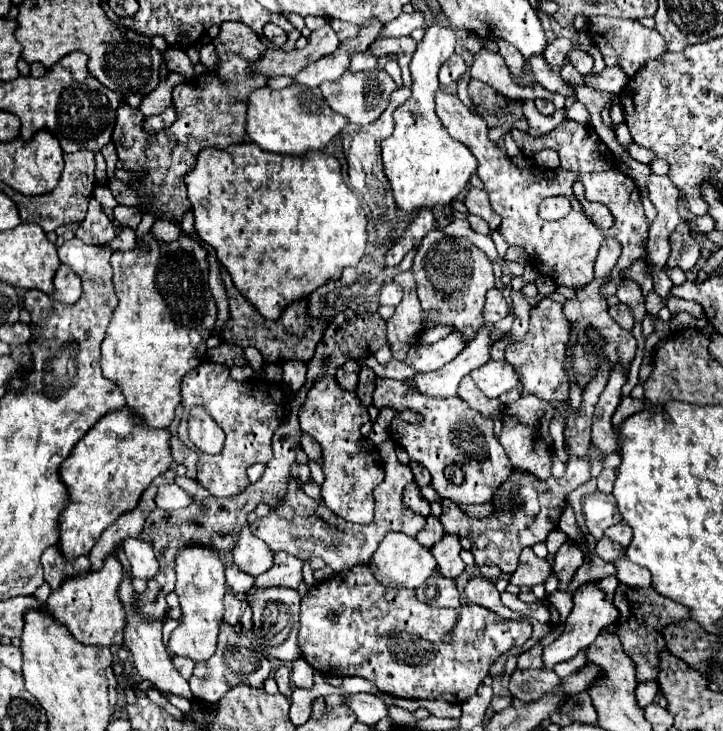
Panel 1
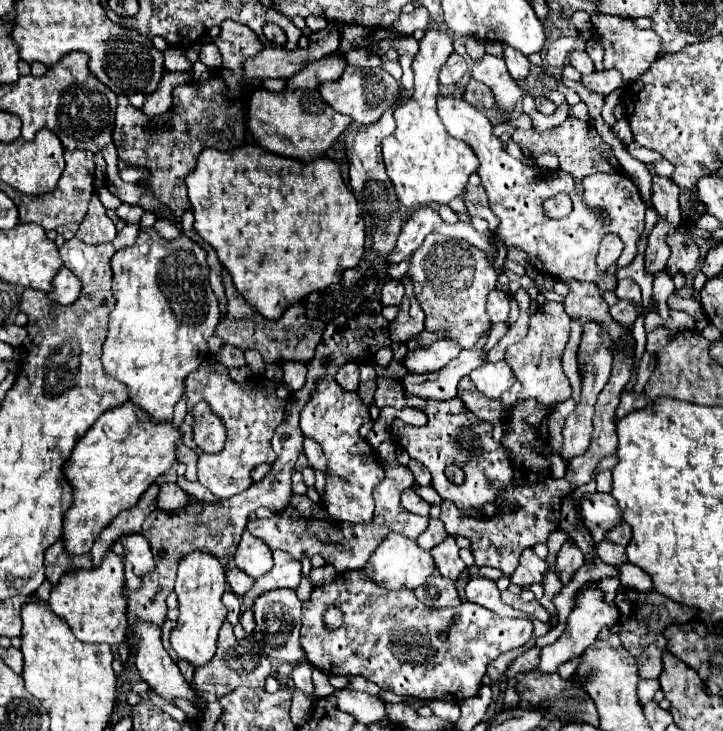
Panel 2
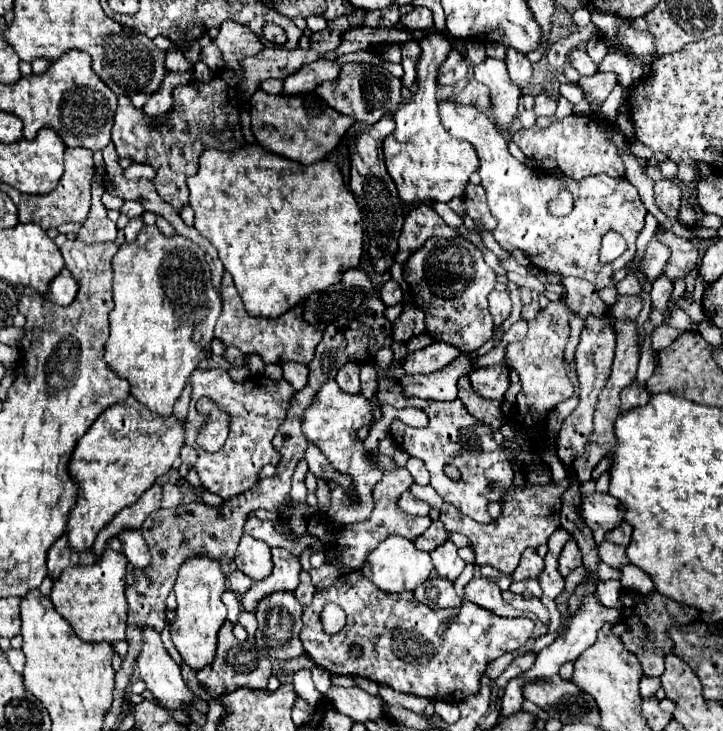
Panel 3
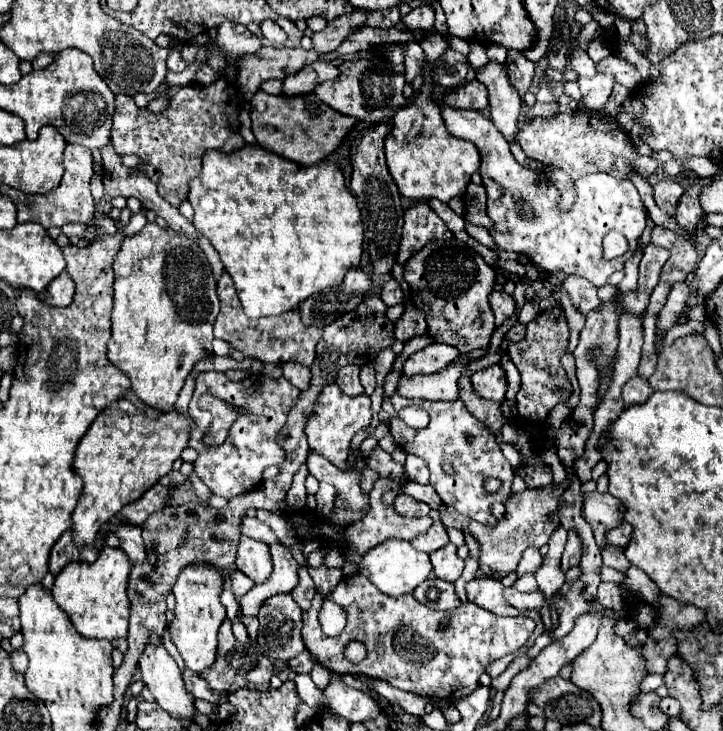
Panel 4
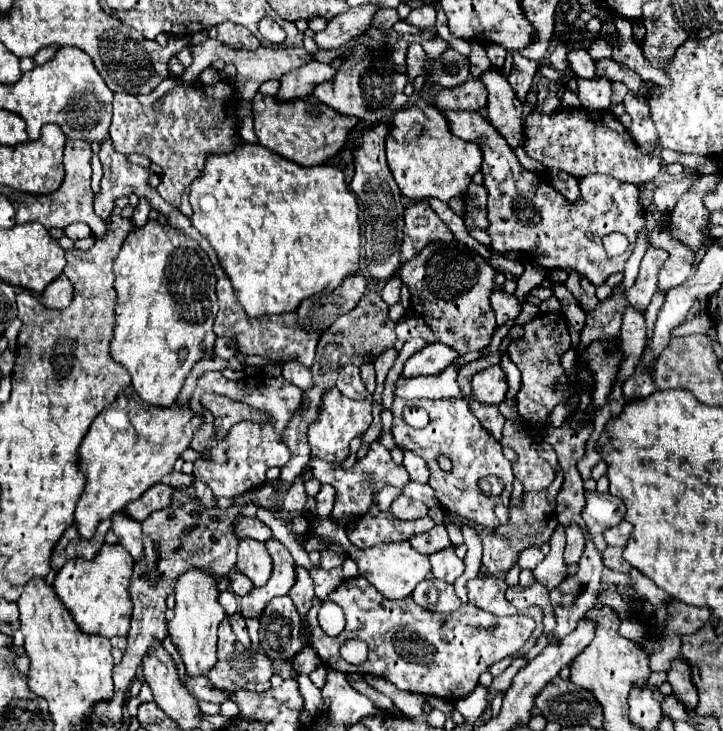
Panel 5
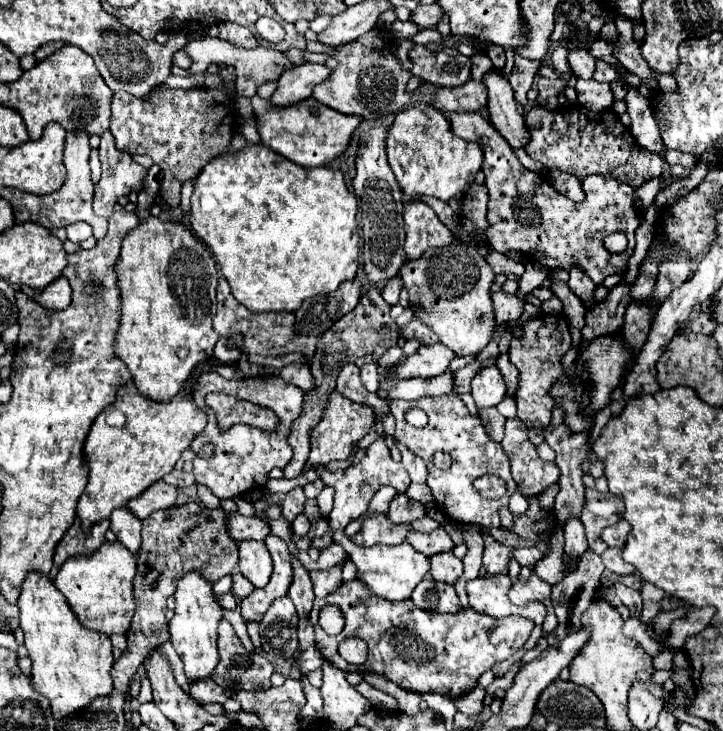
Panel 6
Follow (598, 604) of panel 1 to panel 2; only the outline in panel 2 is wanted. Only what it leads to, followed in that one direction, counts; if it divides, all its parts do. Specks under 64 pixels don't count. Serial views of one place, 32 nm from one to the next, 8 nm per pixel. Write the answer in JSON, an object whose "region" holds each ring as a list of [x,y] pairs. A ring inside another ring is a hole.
{"region":[[[586,584],[580,592],[578,592],[578,598],[576,598],[576,608],[572,610],[572,614],[568,616],[568,626],[564,630],[564,634],[550,646],[544,646],[542,652],[540,652],[540,662],[538,666],[534,668],[534,672],[540,672],[540,674],[556,674],[558,672],[558,666],[572,660],[572,658],[578,658],[582,656],[582,652],[594,644],[600,628],[604,626],[614,626],[616,622],[620,620],[620,612],[618,608],[614,606],[608,606],[602,602],[602,594],[598,590],[596,584]]]}

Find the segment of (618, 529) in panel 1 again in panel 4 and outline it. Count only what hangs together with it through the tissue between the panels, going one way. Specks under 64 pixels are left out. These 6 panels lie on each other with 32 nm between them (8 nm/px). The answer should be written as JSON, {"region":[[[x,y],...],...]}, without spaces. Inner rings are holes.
{"region":[[[622,522],[620,526],[606,532],[606,540],[608,540],[610,546],[624,548],[628,544],[628,540],[630,540],[630,534],[632,534],[632,526],[628,522]]]}

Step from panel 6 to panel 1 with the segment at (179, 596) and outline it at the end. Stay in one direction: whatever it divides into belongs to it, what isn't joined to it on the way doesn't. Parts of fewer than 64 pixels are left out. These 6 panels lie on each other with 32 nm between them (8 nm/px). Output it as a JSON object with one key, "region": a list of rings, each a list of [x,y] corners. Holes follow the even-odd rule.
{"region":[[[194,546],[188,550],[182,550],[176,558],[176,594],[180,598],[180,624],[172,632],[168,648],[176,656],[190,658],[192,662],[200,664],[206,662],[212,652],[216,650],[216,638],[218,628],[222,624],[224,616],[224,604],[222,596],[226,594],[226,578],[224,578],[224,564],[220,562],[220,556],[208,548],[208,546]]]}

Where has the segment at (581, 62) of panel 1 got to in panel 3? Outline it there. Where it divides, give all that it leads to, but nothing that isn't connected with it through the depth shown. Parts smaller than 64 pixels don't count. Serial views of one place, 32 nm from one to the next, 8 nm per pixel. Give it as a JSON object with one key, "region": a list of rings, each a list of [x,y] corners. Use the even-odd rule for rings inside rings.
{"region":[[[574,48],[572,52],[570,52],[570,66],[572,68],[576,68],[582,76],[592,76],[598,68],[596,68],[596,64],[590,60],[590,56],[586,54],[586,50],[582,50],[582,48]]]}

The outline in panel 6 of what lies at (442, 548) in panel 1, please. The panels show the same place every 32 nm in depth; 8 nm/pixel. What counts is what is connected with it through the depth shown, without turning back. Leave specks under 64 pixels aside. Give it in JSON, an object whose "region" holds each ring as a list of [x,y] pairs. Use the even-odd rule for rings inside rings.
{"region":[[[452,552],[434,554],[430,558],[430,576],[436,582],[454,584],[462,576],[462,560],[458,560]]]}

